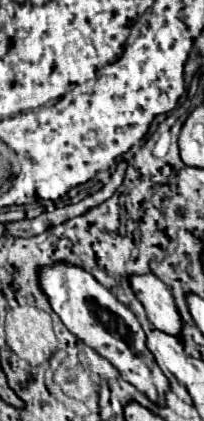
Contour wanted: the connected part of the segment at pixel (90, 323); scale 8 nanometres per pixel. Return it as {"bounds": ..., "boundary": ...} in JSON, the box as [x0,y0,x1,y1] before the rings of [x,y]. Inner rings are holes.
{"bounds":[39,262,169,404],"boundary":[[[65,262],[39,268],[39,286],[45,292],[53,312],[61,318],[61,322],[67,326],[69,332],[73,332],[95,352],[105,356],[127,382],[131,382],[135,388],[147,394],[153,402],[157,404],[165,402],[169,382],[163,376],[161,368],[155,364],[153,354],[145,346],[145,332],[141,324],[125,304],[121,304],[87,270]]]}

